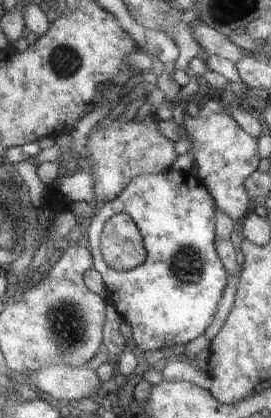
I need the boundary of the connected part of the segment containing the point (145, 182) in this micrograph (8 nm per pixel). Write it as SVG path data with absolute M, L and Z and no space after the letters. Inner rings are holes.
M172 169L163 170L159 174L143 172L135 176L113 201L96 205L95 216L87 227L87 237L84 245L93 254L93 270L102 276L111 306L124 320L131 322L133 340L139 350L155 352L164 346L172 347L178 344L188 345L196 341L201 334L212 325L217 315L221 298L228 287L228 272L221 262L219 250L216 247L216 202L209 195L208 188L201 179L195 178L189 172L179 172ZM117 214L129 214L143 238L143 246L147 250L147 258L142 264L129 271L117 272L107 268L101 258L100 237L102 224Z

